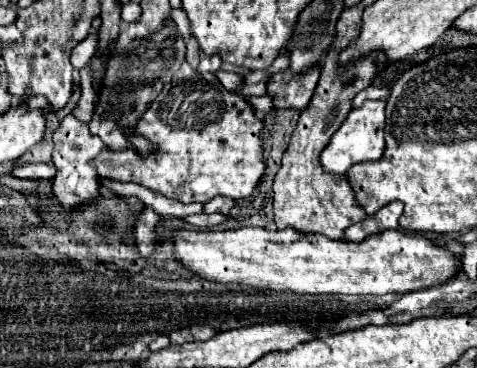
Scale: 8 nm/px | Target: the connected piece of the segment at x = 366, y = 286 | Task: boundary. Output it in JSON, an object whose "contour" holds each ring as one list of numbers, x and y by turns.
{"contour":[[244,227,230,231,188,231,174,229,172,243,176,253,176,263,190,269,196,277,212,283,242,283,256,289,272,291,292,291,292,293,344,293,344,295,384,295,384,293,410,293,442,281,448,281,456,271,460,261,446,249,440,249,430,239,422,235,412,235,404,231,382,231,366,237,360,243,334,241,320,237,316,233,300,233,292,227,282,231,266,231,260,227]]}

